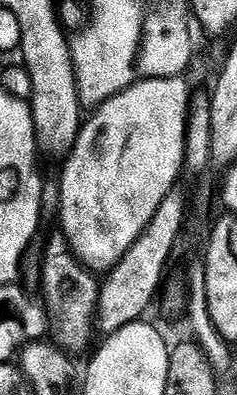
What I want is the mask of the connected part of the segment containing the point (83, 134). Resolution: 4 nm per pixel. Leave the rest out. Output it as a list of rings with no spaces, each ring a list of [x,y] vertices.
[[[151,77],[131,82],[122,91],[97,104],[94,116],[77,128],[76,138],[62,167],[62,226],[69,250],[91,272],[109,273],[142,235],[160,205],[175,190],[174,182],[187,162],[186,114],[190,87],[185,78]]]

